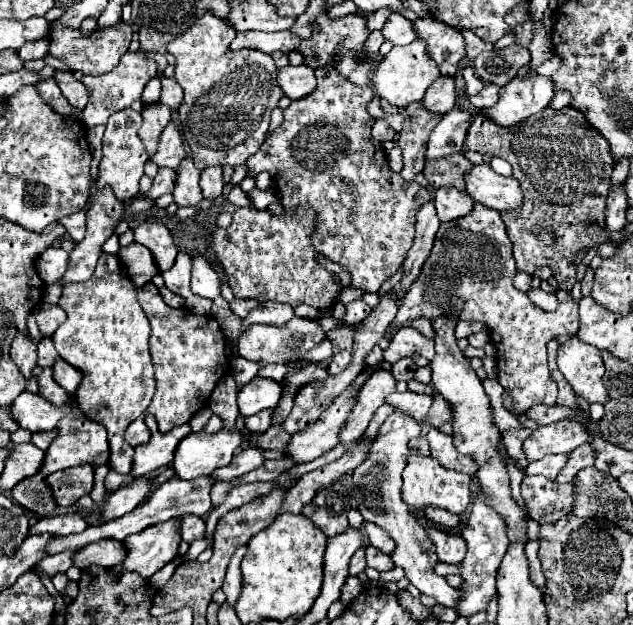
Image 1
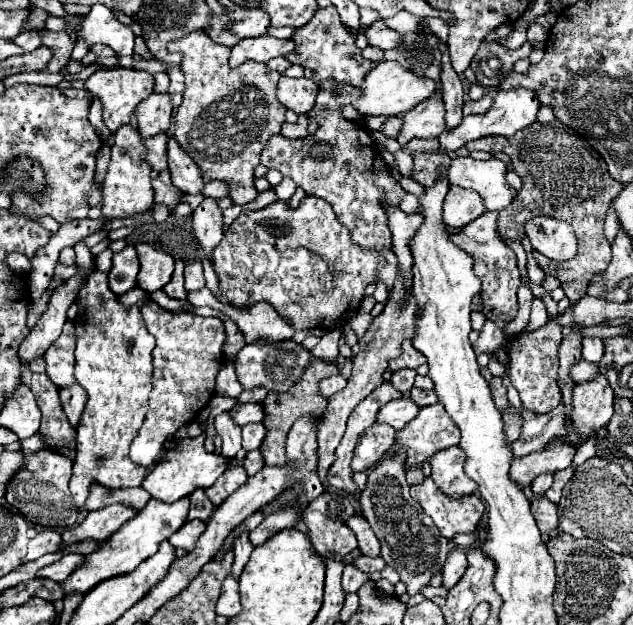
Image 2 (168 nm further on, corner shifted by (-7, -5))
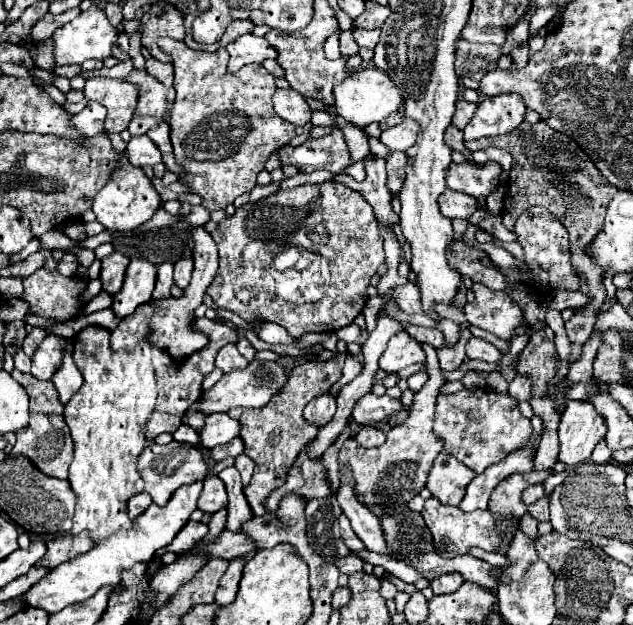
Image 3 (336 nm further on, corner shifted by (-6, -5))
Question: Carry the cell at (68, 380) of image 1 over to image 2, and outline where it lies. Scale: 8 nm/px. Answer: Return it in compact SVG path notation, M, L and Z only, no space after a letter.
M66 321L60 337L44 353L46 375L58 387L74 383L74 345L76 345L74 325L72 321Z

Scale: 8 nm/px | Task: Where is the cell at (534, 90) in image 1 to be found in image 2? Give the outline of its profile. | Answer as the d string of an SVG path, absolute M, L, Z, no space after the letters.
M510 89L510 91L498 91L494 97L492 107L482 113L482 115L468 115L464 117L464 121L452 129L452 131L444 131L438 139L440 139L440 147L446 151L456 151L462 145L466 145L468 141L480 139L480 137L488 137L488 135L512 135L520 129L524 129L526 125L532 125L536 121L536 113L540 109L540 101L536 97L534 91L530 89Z

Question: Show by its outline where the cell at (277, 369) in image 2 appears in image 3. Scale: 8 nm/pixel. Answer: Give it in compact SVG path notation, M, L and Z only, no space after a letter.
M251 361L245 369L233 369L225 373L219 383L215 383L209 391L203 391L201 413L225 413L231 407L263 407L273 395L277 395L287 385L287 371L277 361Z

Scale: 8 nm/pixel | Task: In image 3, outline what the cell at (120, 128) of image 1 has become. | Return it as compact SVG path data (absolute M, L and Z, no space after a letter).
M123 153L119 165L111 171L109 181L95 195L91 209L93 209L93 213L97 217L97 221L105 225L105 229L111 229L111 231L133 231L141 223L145 223L145 221L149 221L153 217L153 213L159 209L159 201L161 201L161 197L153 189L149 177L145 175L145 171L141 167L131 165L129 159L127 159L127 153Z

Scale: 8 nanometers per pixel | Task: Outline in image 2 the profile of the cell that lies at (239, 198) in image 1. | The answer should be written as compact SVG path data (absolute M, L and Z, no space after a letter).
M192 31L182 39L168 43L168 51L182 53L182 73L184 73L184 99L174 115L174 139L180 147L194 159L194 163L204 173L204 183L210 179L220 179L228 183L228 197L236 205L246 205L256 199L258 191L254 187L254 169L260 165L260 153L272 135L278 135L284 125L284 105L276 101L276 83L280 79L278 71L270 71L264 63L246 61L238 69L228 67L230 49L216 45L204 31Z

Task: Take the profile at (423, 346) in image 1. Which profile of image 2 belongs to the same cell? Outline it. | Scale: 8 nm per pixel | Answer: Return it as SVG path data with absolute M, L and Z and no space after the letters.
M404 341L404 343L402 343L402 355L396 357L396 359L392 359L392 361L388 363L388 367L390 367L390 371L404 369L404 367L400 367L400 365L408 365L408 367L416 369L416 367L420 367L422 363L424 363L424 355L418 353L418 351L412 347L412 341Z

